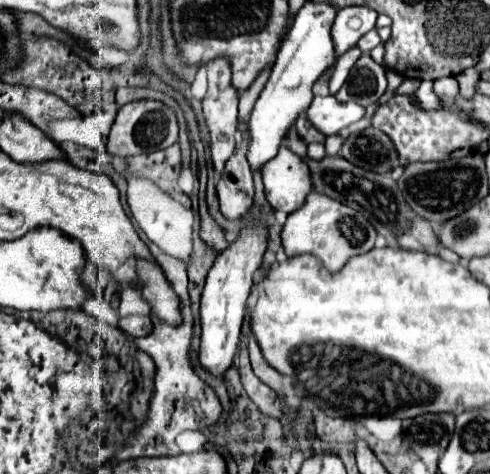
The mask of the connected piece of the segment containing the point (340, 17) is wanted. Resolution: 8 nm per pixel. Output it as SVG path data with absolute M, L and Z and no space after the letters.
M348 6L340 8L332 26L332 40L336 60L356 46L356 42L376 26L378 14L366 6Z

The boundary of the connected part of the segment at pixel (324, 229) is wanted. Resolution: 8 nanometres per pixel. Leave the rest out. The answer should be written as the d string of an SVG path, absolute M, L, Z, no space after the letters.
M316 192L308 194L302 208L288 214L288 220L282 230L282 246L288 258L312 254L332 274L338 272L348 262L350 256L372 250L374 238L376 238L376 230L362 214L356 214L356 210L332 198L324 198L324 194L316 194Z

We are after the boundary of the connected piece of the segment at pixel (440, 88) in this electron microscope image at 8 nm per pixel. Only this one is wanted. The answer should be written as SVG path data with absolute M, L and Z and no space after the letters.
M448 76L448 78L440 78L440 80L434 80L434 92L436 94L448 94L448 96L456 96L458 94L458 82Z

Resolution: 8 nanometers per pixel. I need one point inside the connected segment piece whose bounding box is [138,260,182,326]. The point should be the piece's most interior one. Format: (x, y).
(162, 300)

